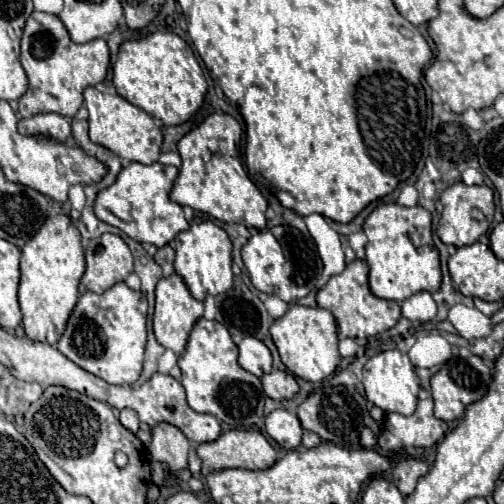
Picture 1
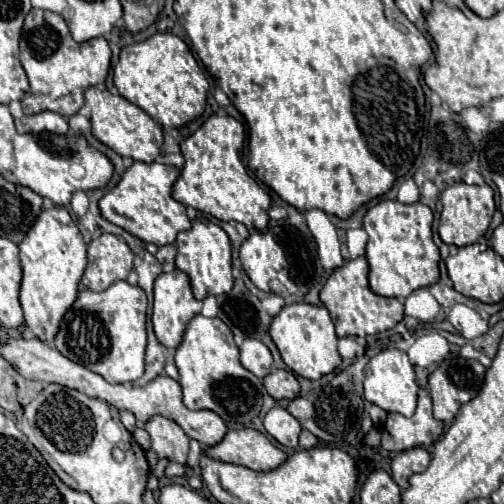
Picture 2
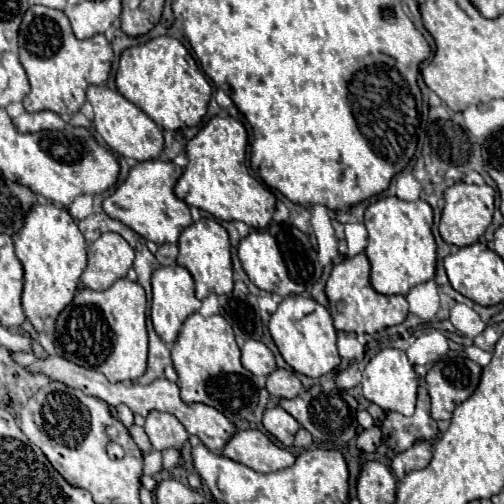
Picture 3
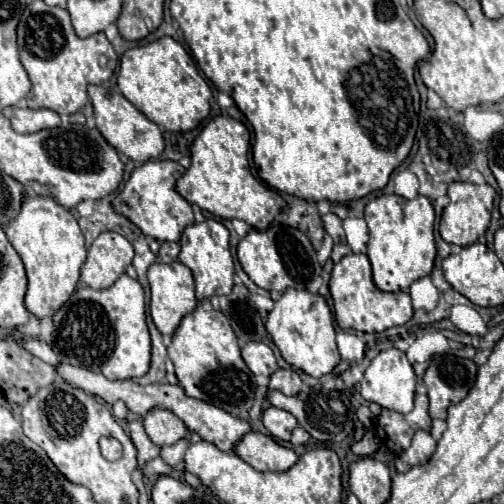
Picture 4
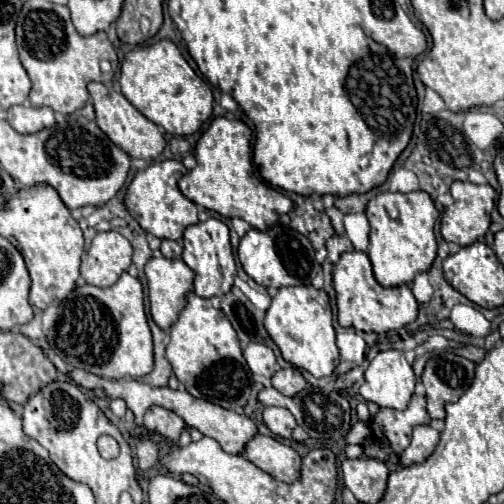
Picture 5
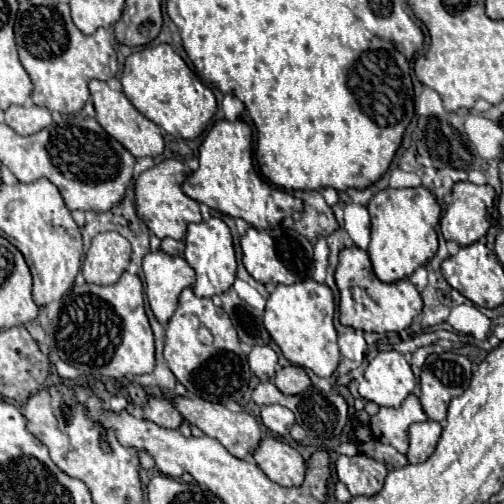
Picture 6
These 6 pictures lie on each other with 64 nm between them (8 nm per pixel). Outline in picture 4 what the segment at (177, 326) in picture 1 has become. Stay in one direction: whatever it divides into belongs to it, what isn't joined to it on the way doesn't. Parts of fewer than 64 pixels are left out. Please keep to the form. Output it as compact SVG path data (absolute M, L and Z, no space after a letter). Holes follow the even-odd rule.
M174 260L172 264L154 262L152 268L148 268L148 282L150 282L150 314L156 324L156 328L164 336L172 336L176 330L176 324L184 318L184 312L190 312L196 308L196 296L194 296L194 280L188 266Z

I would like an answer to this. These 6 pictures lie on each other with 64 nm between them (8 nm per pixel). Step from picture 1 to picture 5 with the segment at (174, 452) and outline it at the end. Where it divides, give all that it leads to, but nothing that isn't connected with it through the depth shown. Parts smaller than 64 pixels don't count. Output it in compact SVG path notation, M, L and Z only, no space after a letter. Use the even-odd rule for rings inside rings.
M150 406L144 414L144 426L156 430L158 434L162 434L170 440L176 440L176 438L180 438L184 420L178 414L174 414L172 410L166 410L162 406Z

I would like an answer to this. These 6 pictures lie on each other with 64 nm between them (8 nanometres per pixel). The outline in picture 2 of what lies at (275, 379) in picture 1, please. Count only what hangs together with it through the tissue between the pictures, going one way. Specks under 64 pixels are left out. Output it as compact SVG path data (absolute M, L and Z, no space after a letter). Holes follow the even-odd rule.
M272 370L264 378L264 388L274 400L294 400L300 392L300 384L290 370Z

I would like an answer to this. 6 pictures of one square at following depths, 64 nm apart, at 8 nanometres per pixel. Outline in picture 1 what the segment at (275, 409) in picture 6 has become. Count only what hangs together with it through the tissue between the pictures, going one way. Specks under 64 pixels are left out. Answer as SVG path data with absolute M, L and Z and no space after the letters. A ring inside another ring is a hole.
M278 408L266 416L266 432L286 450L294 450L302 442L302 424L296 414Z

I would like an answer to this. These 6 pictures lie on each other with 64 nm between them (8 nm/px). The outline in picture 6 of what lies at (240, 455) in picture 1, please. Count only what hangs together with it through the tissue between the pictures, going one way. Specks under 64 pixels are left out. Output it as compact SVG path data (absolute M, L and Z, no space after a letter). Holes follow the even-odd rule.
M264 438L252 458L272 482L284 488L300 486L304 482L306 476L304 458L290 444L278 442L274 438Z

